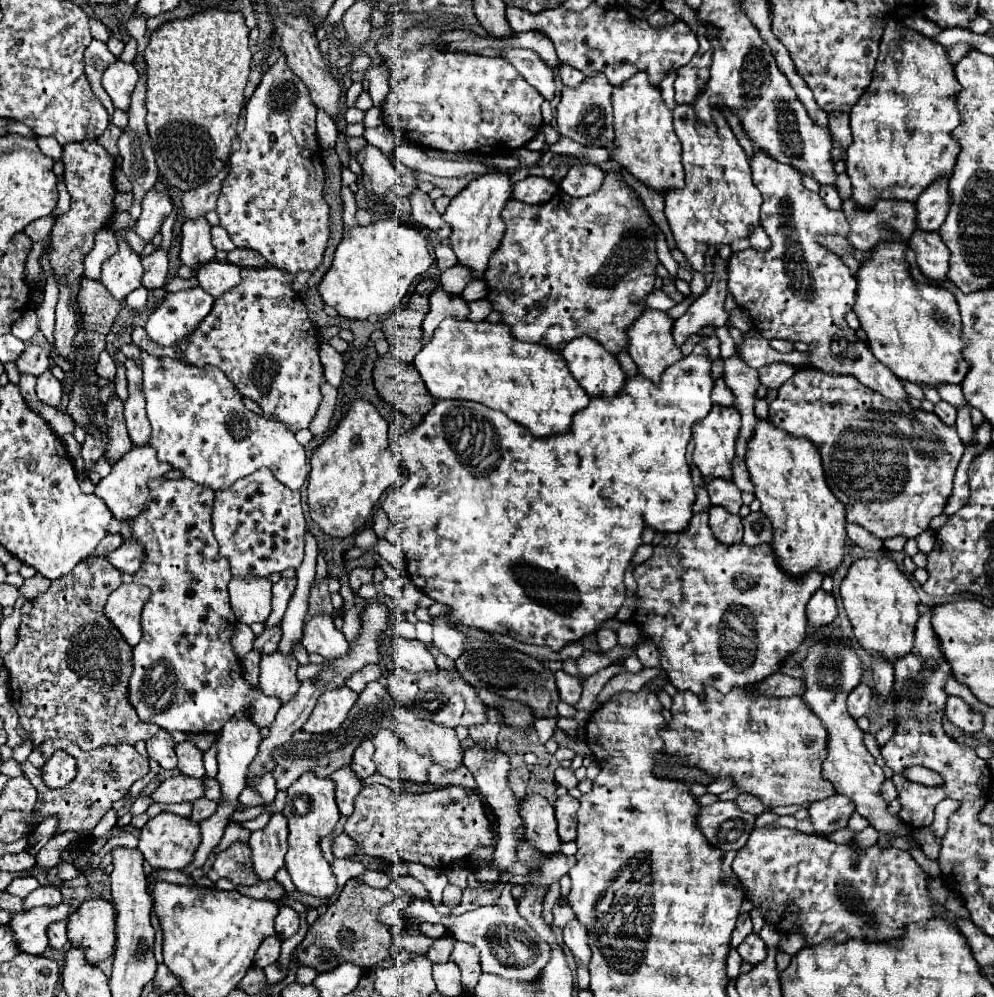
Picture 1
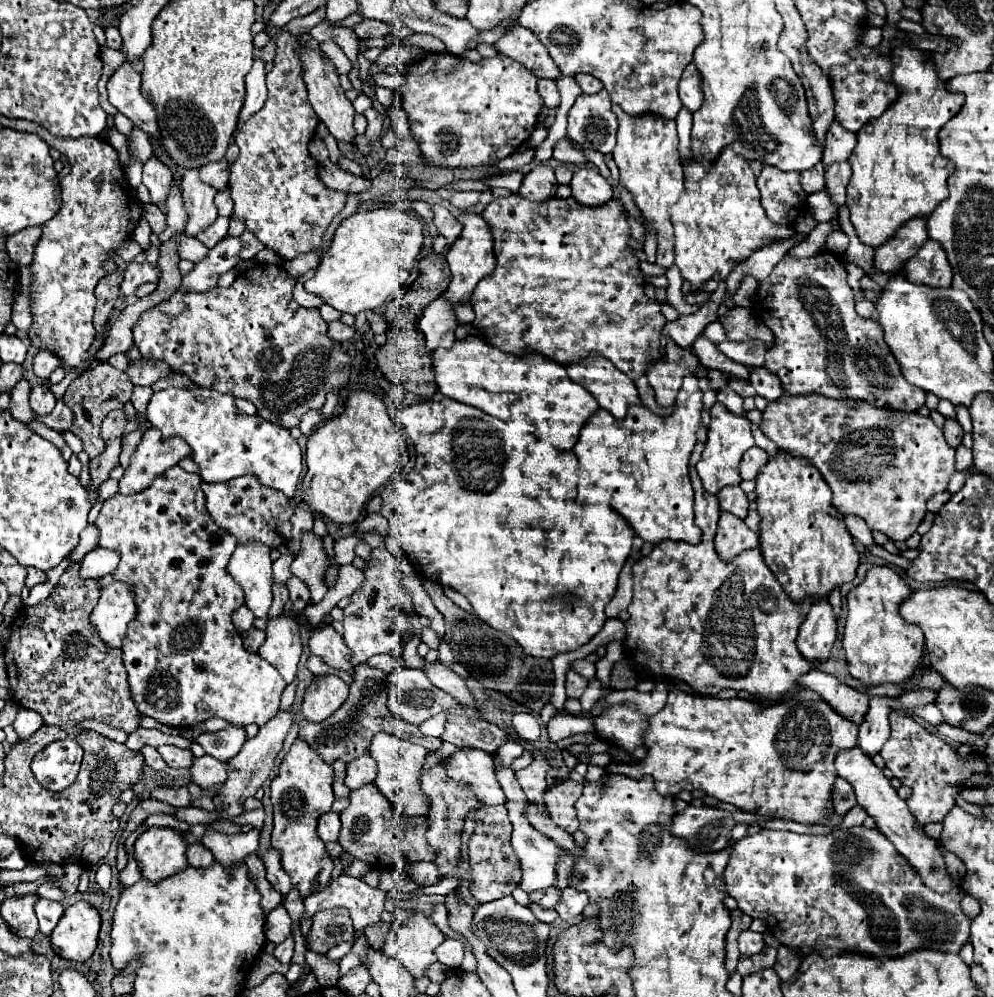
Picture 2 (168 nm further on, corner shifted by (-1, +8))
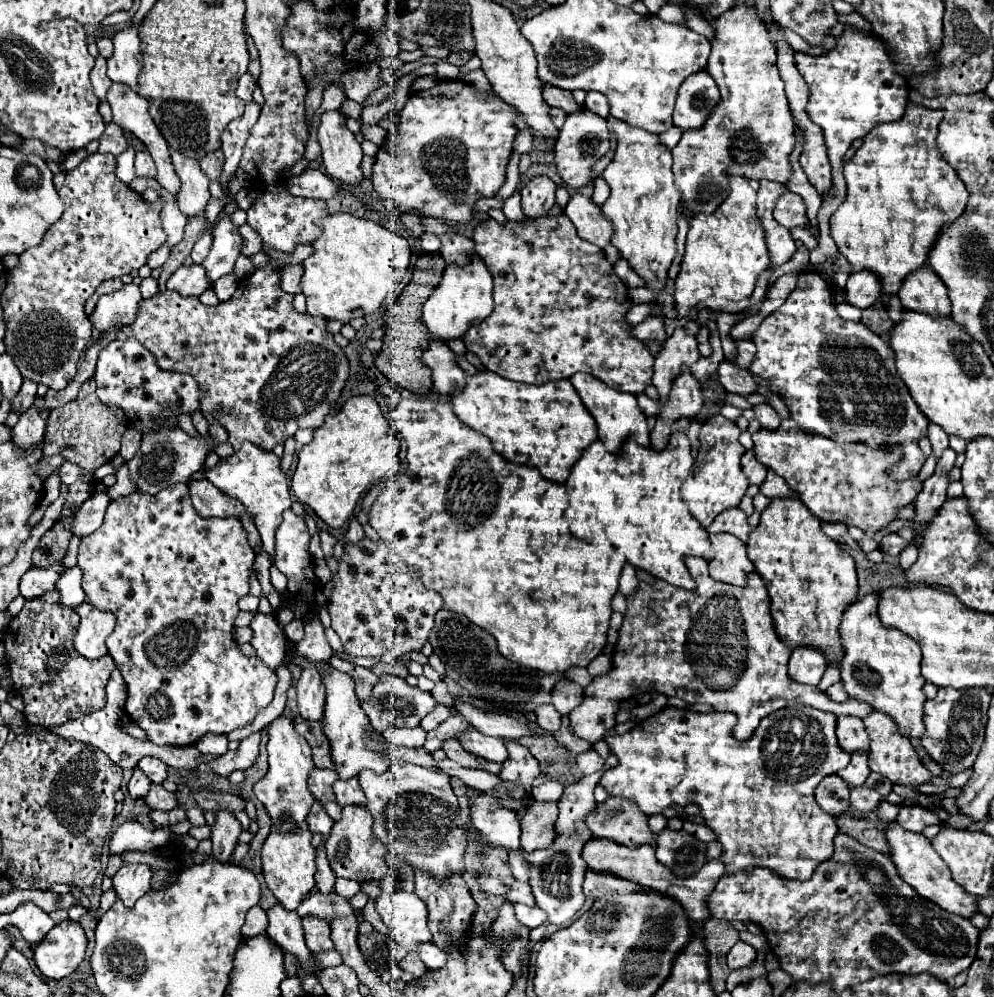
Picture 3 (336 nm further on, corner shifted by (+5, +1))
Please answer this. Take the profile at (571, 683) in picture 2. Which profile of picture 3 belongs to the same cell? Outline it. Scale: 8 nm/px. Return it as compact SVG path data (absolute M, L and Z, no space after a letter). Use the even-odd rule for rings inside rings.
M567 678L559 680L551 692L551 704L561 712L561 714L569 714L583 698L583 688Z

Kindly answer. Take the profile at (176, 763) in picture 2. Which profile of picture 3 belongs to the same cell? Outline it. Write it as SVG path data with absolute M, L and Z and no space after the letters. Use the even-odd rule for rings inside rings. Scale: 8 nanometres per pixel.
M145 756L145 758L141 758L141 762L137 766L141 770L145 770L145 774L151 778L153 784L163 784L163 780L169 776L169 766L165 762L161 762L159 758Z

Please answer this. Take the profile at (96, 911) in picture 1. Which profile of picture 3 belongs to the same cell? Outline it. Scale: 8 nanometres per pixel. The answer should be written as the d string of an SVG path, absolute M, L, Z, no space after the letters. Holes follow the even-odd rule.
M63 920L35 948L35 964L47 978L65 978L73 974L85 958L87 936L79 922Z

